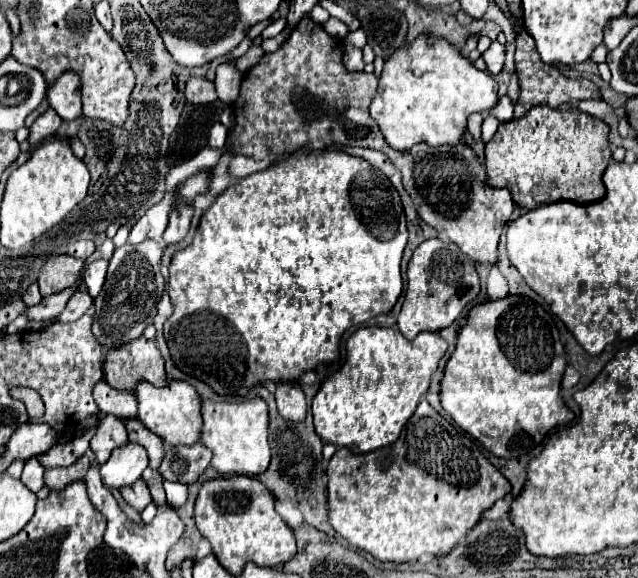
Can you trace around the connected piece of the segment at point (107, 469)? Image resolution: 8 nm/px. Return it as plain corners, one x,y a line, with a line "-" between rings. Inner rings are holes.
127,442
113,450
109,460
101,466
101,480
107,488
123,488
137,482
143,470
149,466
149,458
143,446

